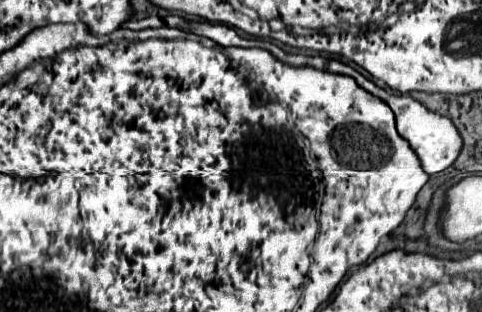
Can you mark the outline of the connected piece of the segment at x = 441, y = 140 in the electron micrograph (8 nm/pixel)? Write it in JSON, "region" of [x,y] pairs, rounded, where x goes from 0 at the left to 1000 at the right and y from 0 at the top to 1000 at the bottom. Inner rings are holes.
{"region":[[[687,192],[687,199],[678,205],[678,224],[683,224],[683,231],[695,231],[695,237],[728,244],[749,282],[757,282],[761,295],[770,295],[774,308],[790,314],[799,333],[811,340],[811,353],[815,353],[815,365],[820,365],[820,385],[824,385],[824,423],[861,474],[861,487],[865,487],[865,500],[869,500],[869,513],[873,513],[873,532],[878,532],[878,545],[882,545],[886,558],[911,558],[911,551],[919,551],[923,538],[932,538],[932,532],[948,513],[948,500],[952,500],[952,487],[956,487],[956,474],[961,474],[961,449],[956,449],[956,429],[948,423],[948,410],[940,404],[940,391],[936,391],[927,372],[915,372],[915,365],[882,346],[873,327],[865,327],[865,321],[853,314],[853,308],[803,301],[799,288],[782,282],[770,256],[761,256],[749,231],[741,231],[737,218],[728,218],[728,212],[720,212],[720,205],[703,199],[703,192]]]}

